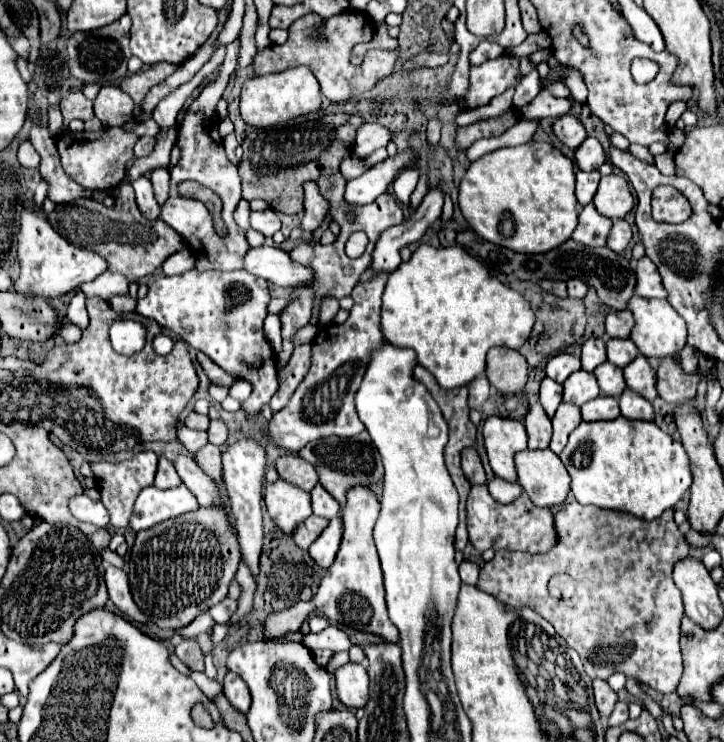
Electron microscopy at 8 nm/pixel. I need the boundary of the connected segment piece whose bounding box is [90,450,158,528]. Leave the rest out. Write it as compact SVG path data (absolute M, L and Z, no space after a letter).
M150 450L138 452L132 458L122 460L122 462L94 462L94 464L90 464L92 474L96 478L96 488L100 492L100 502L108 508L110 524L114 528L128 528L136 496L140 494L142 488L154 484L156 464L158 464L158 456Z

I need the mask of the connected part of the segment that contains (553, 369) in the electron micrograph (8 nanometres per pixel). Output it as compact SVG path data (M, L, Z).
M560 352L556 354L548 364L546 364L545 372L548 378L556 380L556 382L564 382L572 372L580 370L580 358L576 354L568 354L568 352Z

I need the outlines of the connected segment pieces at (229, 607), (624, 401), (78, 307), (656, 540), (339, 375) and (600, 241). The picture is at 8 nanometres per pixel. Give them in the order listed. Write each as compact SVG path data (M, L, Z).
M232 582L230 590L228 590L228 596L220 604L216 604L208 610L208 614L216 620L216 624L228 622L228 618L234 614L236 606L238 606L238 596L240 596L240 586L236 582Z
M626 388L620 396L620 410L622 416L628 420L654 420L652 404L630 388Z
M82 292L74 294L74 298L70 300L68 304L68 312L66 312L66 318L70 322L74 322L76 326L80 326L82 330L88 326L88 312L86 312L86 296Z
M570 502L566 506L560 508L560 512L556 512L556 530L560 534L560 542L546 554L526 554L526 552L510 552L510 550L498 550L494 560L490 560L488 564L482 566L480 570L480 580L476 584L476 588L480 588L482 592L486 594L492 594L496 600L504 602L506 606L512 606L512 608L532 608L534 612L538 612L540 616L544 616L554 628L556 632L568 642L568 646L572 646L582 662L584 662L584 668L586 668L586 674L590 678L600 678L600 680L608 680L610 674L614 672L624 672L626 676L634 676L638 678L642 684L658 690L660 694L670 694L670 692L676 692L676 686L680 682L680 674L682 674L682 654L681 647L678 644L680 640L680 624L682 624L682 618L684 618L684 606L682 606L682 594L680 590L676 588L676 584L672 582L672 570L678 562L686 560L688 558L688 544L682 536L682 532L678 530L676 522L674 522L674 510L666 510L660 518L652 520L652 522L646 522L646 520L640 520L628 512L616 512L616 510L602 510L602 508L596 508L596 506L584 506L580 502Z
M386 274L360 282L352 290L354 306L344 324L330 324L318 330L314 338L314 354L308 376L292 394L288 406L274 414L274 420L264 430L264 440L272 440L278 448L298 452L308 442L328 436L356 436L364 430L356 408L354 394L366 372L370 352L382 342L380 332L380 296L384 292Z
M588 204L580 212L578 226L572 234L572 240L586 244L586 246L606 246L610 228L612 228L612 220L598 214L594 204Z

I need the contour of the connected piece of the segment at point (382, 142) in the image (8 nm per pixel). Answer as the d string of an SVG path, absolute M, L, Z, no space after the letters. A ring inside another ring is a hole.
M366 122L366 124L362 124L362 126L358 128L356 154L358 154L360 158L366 158L366 156L370 156L374 150L386 146L392 136L394 136L394 134L392 134L386 126L382 126L382 124L378 124L378 122Z

